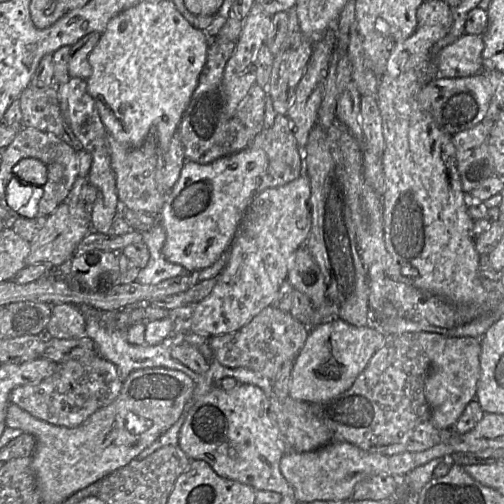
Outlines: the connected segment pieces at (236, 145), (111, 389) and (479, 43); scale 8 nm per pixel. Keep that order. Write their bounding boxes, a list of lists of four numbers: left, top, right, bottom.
[[179,38,266,164],[9,355,123,428],[438,34,485,77]]

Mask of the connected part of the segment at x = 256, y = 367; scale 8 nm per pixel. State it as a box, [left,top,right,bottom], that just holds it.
[209,305,310,381]

